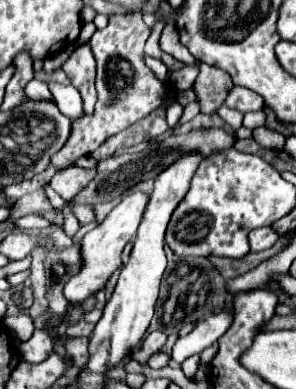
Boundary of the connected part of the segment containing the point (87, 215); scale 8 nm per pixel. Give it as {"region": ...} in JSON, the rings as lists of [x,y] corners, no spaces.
{"region":[[[76,205],[72,211],[74,211],[76,219],[80,221],[80,225],[94,223],[94,219],[96,219],[96,215],[94,215],[94,207],[92,207],[92,205]]]}

